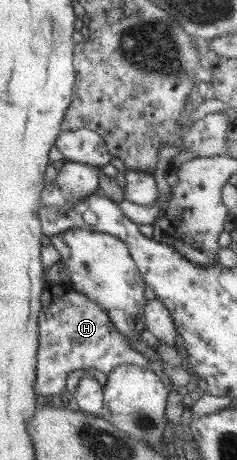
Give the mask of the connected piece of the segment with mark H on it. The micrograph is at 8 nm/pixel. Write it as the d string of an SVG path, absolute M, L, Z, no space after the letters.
M43 277L43 291L38 314L38 349L33 390L38 397L61 394L69 372L96 369L105 375L118 364L148 367L147 359L132 349L127 339L110 323L107 313L90 298L68 284L55 285Z

